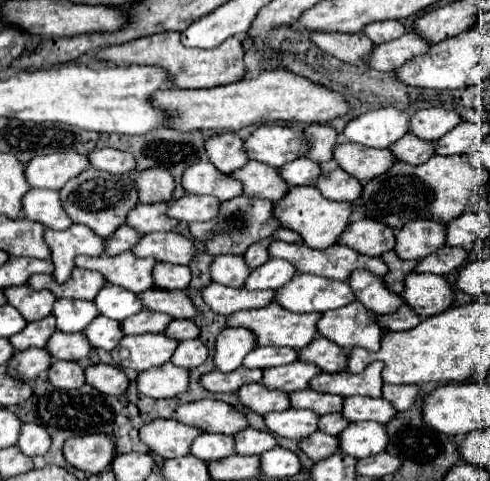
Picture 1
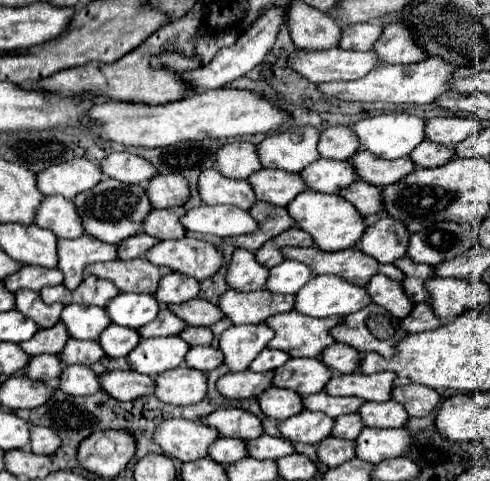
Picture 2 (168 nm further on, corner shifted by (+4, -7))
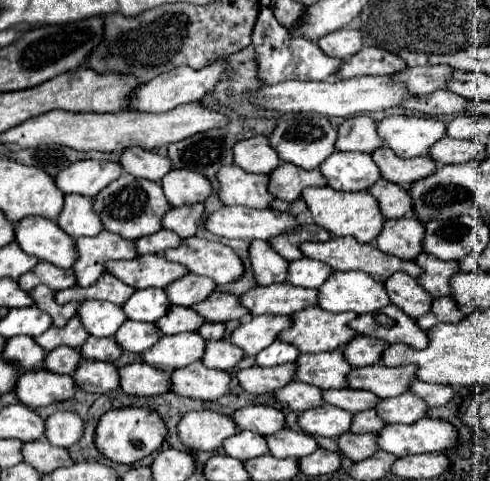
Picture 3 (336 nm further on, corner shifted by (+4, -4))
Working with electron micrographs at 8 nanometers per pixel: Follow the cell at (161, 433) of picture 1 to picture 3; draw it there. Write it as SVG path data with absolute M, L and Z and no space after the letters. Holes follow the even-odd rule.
M190 411L178 421L178 437L192 451L216 451L234 433L232 417L214 411Z

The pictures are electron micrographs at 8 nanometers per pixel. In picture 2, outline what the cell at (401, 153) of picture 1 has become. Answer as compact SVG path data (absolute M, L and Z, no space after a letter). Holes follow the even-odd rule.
M424 140L418 148L414 148L410 158L414 160L416 166L430 166L430 168L432 166L442 166L442 164L446 164L454 158L454 148Z

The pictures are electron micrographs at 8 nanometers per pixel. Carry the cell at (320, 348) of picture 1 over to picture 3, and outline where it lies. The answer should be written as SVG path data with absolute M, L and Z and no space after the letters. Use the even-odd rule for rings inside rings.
M358 335L342 349L342 355L352 367L364 367L364 365L378 363L384 349L386 349L384 341Z

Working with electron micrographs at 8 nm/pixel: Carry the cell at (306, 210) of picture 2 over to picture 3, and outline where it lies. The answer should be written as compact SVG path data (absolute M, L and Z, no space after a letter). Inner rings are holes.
M310 187L302 191L302 197L312 213L314 223L326 229L334 237L354 237L356 241L370 243L382 231L384 217L378 209L376 199L366 191L344 193L344 191L334 191L332 187Z

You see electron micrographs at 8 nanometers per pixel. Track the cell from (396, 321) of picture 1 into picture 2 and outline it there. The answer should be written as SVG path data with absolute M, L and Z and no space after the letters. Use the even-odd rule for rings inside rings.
M420 302L414 306L410 316L406 316L400 324L406 332L426 332L426 330L440 328L444 322L434 314L434 310L428 302Z

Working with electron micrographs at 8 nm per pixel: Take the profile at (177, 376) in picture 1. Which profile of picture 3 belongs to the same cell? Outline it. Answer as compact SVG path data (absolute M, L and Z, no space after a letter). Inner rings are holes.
M200 361L176 369L172 373L172 393L180 393L180 397L202 399L202 401L216 401L218 397L230 391L232 377L226 371L216 371L204 367Z

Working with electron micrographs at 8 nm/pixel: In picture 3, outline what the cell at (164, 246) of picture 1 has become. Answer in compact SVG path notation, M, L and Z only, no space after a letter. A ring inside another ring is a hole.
M190 237L182 241L178 249L166 249L166 253L162 255L168 261L184 265L196 275L214 279L218 285L236 281L244 271L240 257L228 245L198 237Z

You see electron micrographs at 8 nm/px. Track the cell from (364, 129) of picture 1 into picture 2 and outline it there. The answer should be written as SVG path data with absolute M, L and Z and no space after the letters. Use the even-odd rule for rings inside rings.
M380 114L374 118L360 120L352 128L362 148L386 160L396 160L406 158L420 142L426 140L424 126L426 120L418 116Z

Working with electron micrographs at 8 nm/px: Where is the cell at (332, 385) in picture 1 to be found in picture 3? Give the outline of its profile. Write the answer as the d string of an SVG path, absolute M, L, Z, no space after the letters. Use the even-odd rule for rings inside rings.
M368 365L352 369L348 373L348 387L372 391L379 399L392 399L408 389L414 375L416 365L402 365L402 367Z

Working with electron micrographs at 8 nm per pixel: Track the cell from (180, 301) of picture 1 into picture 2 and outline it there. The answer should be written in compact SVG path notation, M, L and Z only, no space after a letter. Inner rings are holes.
M204 298L188 300L186 304L174 304L168 308L176 312L176 316L182 318L188 326L212 326L214 322L224 318L224 312Z

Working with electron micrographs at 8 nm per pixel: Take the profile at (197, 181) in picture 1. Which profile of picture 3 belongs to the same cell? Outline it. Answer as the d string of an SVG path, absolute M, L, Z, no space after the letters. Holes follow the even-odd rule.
M224 165L218 171L218 197L224 205L266 209L274 199L268 193L268 175L246 173L238 165Z

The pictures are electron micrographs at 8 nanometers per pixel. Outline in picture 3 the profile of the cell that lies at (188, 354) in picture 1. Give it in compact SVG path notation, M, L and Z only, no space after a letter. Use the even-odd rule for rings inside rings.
M218 339L218 341L208 341L206 343L206 353L202 355L202 363L206 367L210 367L210 369L228 371L242 357L244 357L242 349L238 349L236 345L232 345L228 339Z

